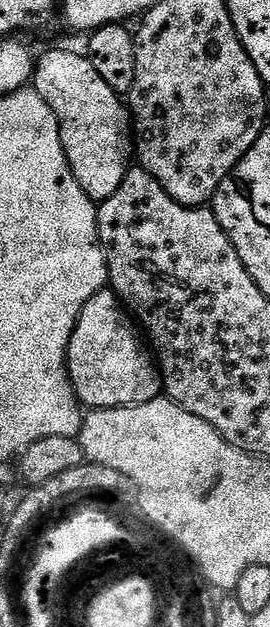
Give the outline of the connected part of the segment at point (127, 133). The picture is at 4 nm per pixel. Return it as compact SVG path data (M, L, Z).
M47 51L38 56L33 72L33 89L53 109L61 133L65 157L77 177L77 185L96 204L105 202L127 176L133 159L133 132L124 100L103 78L86 57L75 51Z

